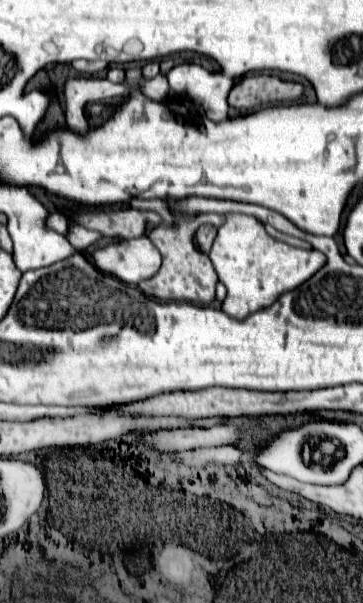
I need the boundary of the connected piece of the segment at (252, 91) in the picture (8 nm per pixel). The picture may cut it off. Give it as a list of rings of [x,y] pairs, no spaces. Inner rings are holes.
[[[254,74],[244,76],[244,80],[234,84],[228,96],[228,104],[232,108],[246,110],[262,104],[296,102],[302,98],[302,92],[304,86],[298,82],[286,82],[272,74]]]

